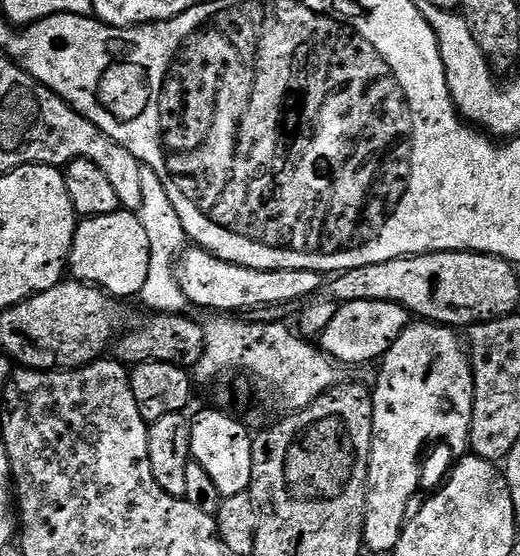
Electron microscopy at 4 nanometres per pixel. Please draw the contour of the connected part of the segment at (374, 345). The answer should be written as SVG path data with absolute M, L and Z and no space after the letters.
M369 300L368 302L348 302L335 311L333 318L325 321L320 348L332 360L343 366L366 364L369 360L381 361L386 351L400 338L408 326L408 313L405 308L392 302Z

